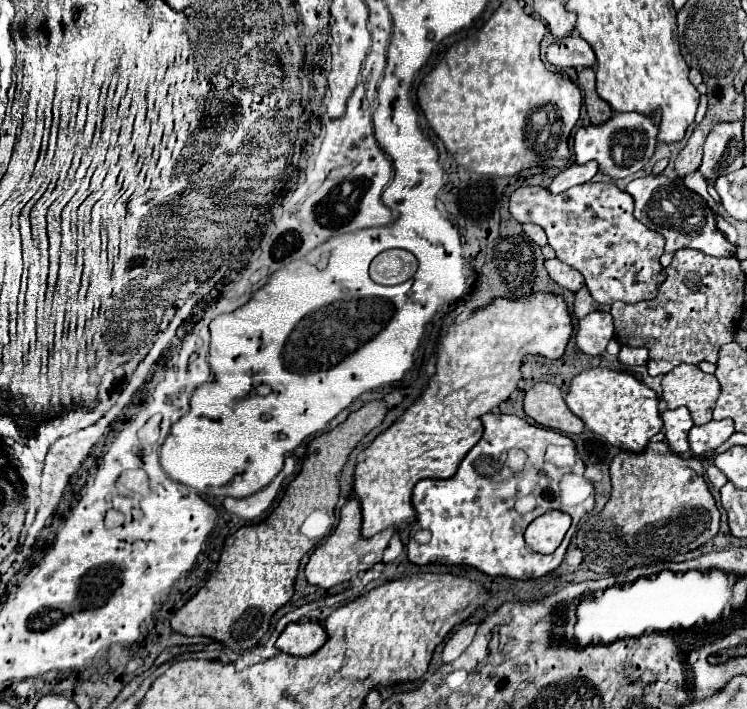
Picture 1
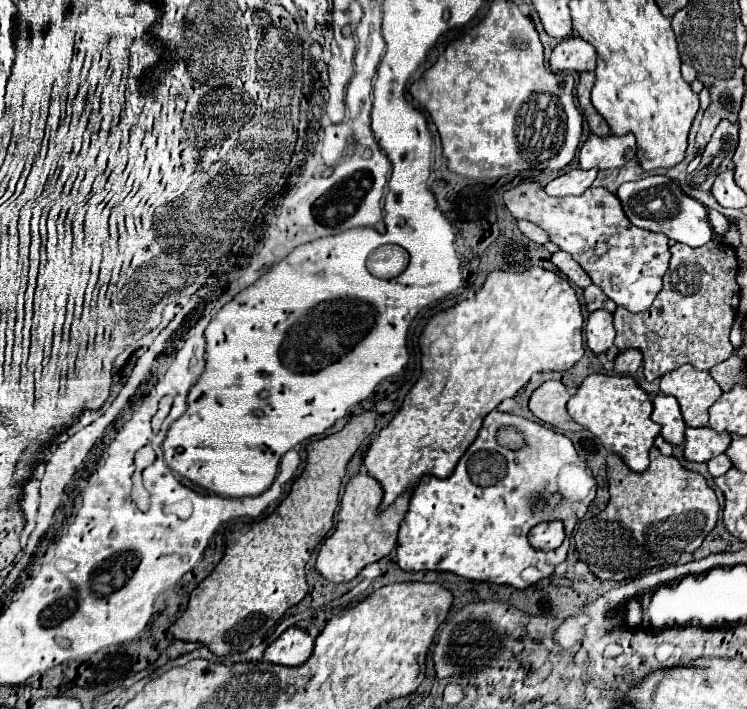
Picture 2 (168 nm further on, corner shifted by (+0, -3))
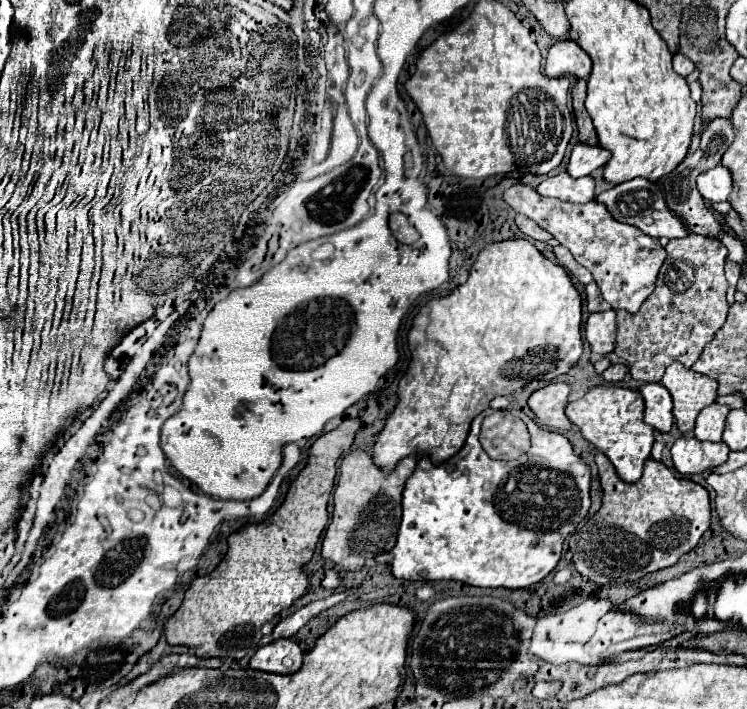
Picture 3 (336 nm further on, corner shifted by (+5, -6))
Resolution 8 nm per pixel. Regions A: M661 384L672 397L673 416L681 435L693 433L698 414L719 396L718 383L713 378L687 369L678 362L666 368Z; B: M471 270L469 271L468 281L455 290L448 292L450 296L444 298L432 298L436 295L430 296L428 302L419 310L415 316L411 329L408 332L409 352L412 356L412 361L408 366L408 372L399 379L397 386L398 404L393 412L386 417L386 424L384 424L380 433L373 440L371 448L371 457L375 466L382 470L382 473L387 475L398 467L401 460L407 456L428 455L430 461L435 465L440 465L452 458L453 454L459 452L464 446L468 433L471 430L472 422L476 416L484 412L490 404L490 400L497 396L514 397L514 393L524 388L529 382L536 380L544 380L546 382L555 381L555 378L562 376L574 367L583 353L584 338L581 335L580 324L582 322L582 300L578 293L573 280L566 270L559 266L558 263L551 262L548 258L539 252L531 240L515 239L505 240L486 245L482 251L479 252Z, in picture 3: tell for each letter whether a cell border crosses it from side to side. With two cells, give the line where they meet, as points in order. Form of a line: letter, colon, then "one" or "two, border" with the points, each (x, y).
A: one
B: one

